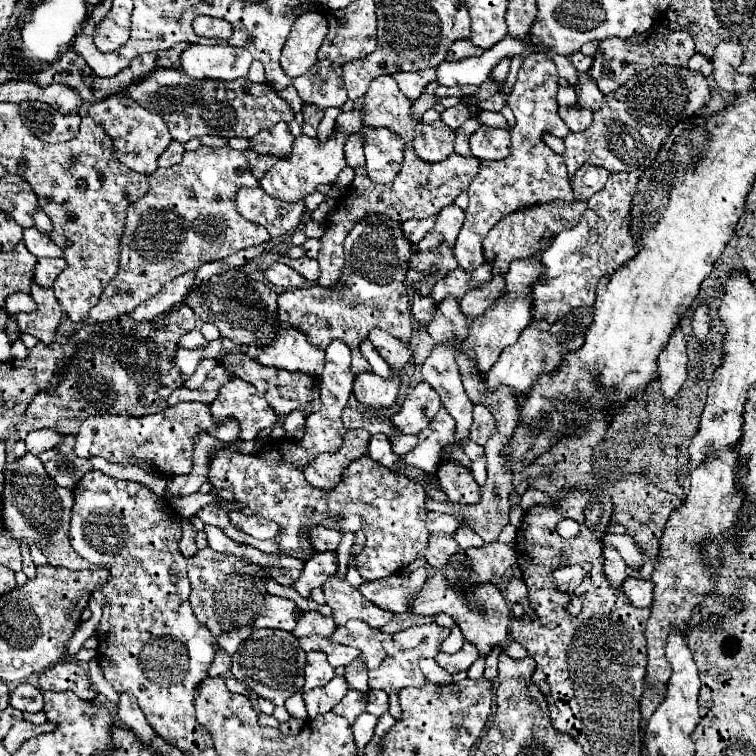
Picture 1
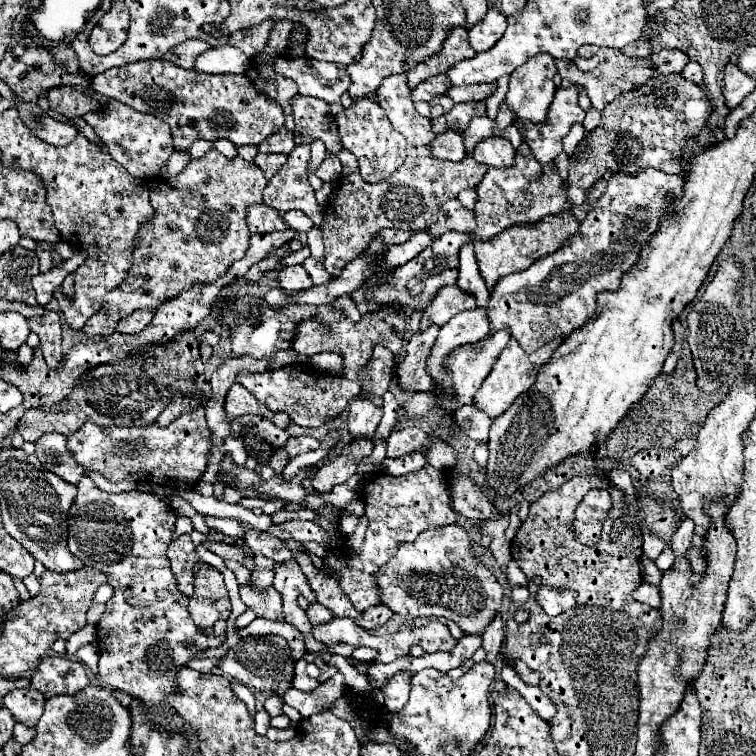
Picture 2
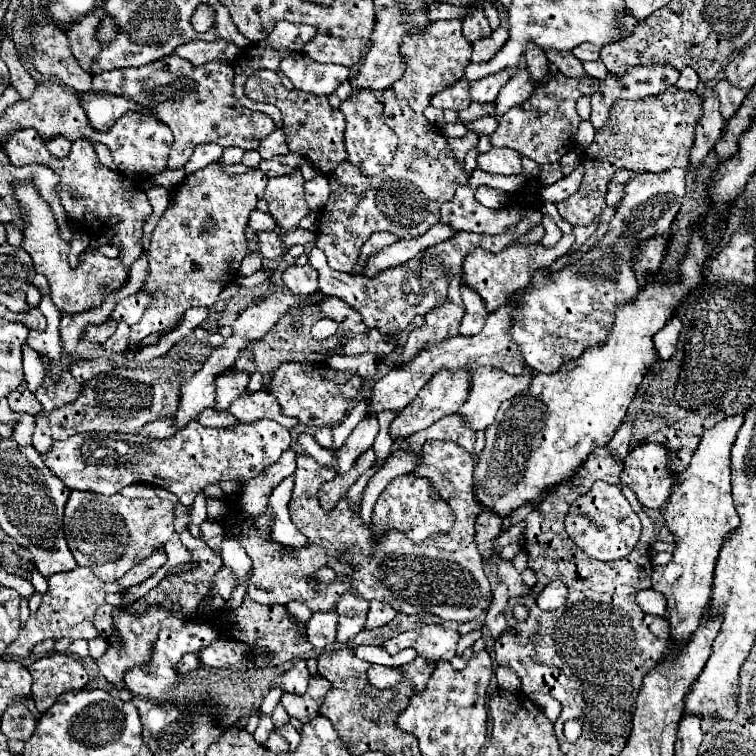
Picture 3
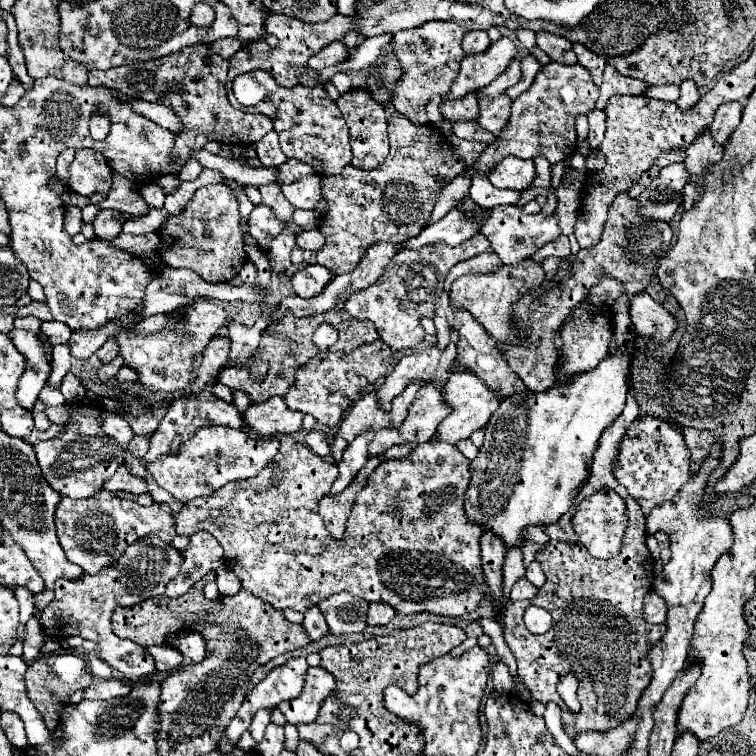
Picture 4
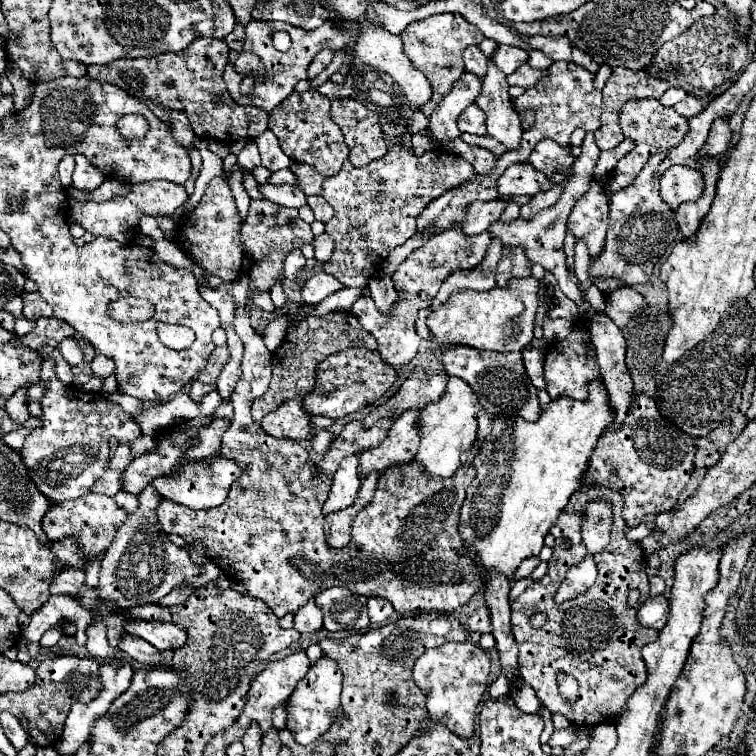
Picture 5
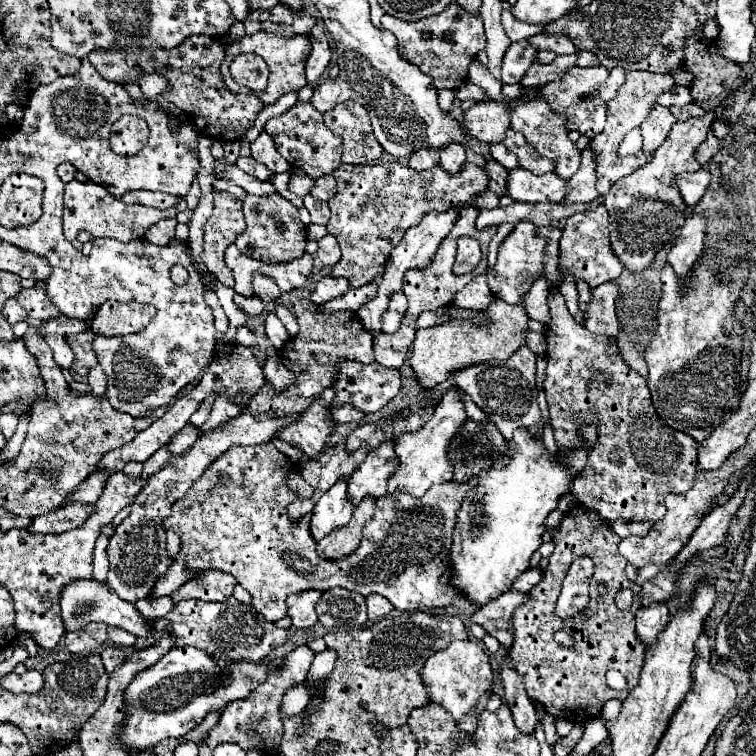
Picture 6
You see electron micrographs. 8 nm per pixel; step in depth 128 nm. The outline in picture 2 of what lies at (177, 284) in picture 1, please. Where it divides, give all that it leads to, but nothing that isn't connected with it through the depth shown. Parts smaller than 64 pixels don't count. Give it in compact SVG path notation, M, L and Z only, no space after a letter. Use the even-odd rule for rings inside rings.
M144 308L144 310L136 310L132 312L130 316L122 318L116 326L116 330L120 334L134 334L134 332L140 332L152 318L154 318L154 308Z

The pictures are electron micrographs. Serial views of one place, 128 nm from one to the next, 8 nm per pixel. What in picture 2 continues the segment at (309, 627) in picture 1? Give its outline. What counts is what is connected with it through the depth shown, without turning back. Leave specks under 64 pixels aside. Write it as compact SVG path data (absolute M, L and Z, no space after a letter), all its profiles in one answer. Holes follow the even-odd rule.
M316 604L308 606L306 614L308 614L308 620L310 620L312 628L320 626L320 624L326 624L326 622L332 620L332 612L328 612L328 608L316 608Z

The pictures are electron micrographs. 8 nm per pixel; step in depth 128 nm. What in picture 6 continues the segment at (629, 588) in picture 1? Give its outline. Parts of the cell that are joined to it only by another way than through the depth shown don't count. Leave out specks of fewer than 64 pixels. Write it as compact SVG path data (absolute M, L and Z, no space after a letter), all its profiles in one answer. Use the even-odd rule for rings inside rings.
M664 602L642 606L636 612L636 632L644 640L644 644L650 644L666 628L668 620L670 612Z

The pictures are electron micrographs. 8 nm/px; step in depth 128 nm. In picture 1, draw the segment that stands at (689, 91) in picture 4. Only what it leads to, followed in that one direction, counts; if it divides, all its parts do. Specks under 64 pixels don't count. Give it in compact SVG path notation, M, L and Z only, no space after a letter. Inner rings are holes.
M694 54L688 62L688 68L696 70L696 72L702 72L704 76L710 76L712 74L712 60L704 54Z

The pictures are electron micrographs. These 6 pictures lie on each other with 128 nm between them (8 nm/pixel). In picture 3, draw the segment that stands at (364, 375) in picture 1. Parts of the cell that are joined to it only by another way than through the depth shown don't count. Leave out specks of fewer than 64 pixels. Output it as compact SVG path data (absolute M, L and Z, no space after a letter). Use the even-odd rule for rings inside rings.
M368 416L362 422L358 422L358 426L352 430L352 434L346 438L342 448L338 450L338 466L340 466L338 472L348 472L356 456L372 448L376 434L378 434L378 418Z

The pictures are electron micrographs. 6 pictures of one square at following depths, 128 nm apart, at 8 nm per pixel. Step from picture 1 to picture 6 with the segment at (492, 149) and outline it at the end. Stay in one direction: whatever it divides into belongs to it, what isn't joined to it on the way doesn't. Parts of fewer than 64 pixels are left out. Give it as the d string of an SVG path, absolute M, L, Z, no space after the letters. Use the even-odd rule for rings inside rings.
M524 168L508 172L508 194L518 202L560 202L564 198L564 180L554 172L536 176Z

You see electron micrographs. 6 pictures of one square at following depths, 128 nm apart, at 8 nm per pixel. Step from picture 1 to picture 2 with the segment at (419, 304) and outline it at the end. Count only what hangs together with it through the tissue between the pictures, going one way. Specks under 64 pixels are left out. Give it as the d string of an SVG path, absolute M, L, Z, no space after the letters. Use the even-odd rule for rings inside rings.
M420 310L410 312L410 326L412 326L412 338L406 346L406 356L398 364L398 380L404 390L424 390L432 388L432 378L428 376L424 364L428 358L428 352L438 336L438 326L430 324L426 330L420 330Z

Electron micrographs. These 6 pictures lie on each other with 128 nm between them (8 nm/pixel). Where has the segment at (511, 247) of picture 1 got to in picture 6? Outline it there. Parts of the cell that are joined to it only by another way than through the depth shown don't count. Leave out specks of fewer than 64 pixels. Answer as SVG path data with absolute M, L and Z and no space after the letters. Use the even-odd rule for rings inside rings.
M494 298L486 310L480 310L482 324L474 320L448 318L444 324L432 328L420 328L412 346L410 364L424 388L432 388L444 382L452 370L460 370L486 360L506 360L522 344L526 344L526 332L530 330L530 316L522 304L508 304Z

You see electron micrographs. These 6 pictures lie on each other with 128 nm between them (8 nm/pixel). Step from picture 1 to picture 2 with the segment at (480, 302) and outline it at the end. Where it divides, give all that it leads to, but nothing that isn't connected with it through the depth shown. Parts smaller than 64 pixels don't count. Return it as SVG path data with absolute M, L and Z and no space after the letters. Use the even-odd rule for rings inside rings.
M654 168L640 170L638 174L612 174L604 196L592 204L586 218L580 222L576 234L572 234L556 252L542 256L528 270L508 274L496 282L490 292L490 304L486 306L486 316L492 330L512 328L512 336L524 346L524 350L534 352L538 346L550 342L556 336L566 338L572 330L588 322L596 312L596 296L602 290L612 290L620 286L620 276L632 262L638 260L638 252L644 242L656 232L660 216L670 210L670 202L682 192L682 176L658 172Z

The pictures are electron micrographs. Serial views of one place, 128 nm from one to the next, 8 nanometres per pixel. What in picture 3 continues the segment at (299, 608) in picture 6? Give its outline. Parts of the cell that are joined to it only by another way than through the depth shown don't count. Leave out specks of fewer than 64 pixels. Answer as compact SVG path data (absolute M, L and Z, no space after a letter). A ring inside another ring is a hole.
M336 612L312 614L312 618L306 622L308 640L318 650L334 644L334 640L336 640L336 628L338 628L338 614Z

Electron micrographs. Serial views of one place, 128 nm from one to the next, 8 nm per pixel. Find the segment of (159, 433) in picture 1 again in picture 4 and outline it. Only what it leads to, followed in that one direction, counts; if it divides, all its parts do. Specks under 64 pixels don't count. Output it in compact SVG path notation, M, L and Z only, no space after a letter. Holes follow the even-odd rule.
M82 406L72 414L72 420L66 422L66 432L54 440L34 444L38 464L42 468L48 484L70 498L90 498L102 490L104 482L110 480L116 470L126 462L128 450L120 446L114 438L106 436L100 428L100 420L90 406ZM224 426L198 428L194 438L184 442L178 448L178 452L160 456L156 462L150 462L146 470L154 476L158 486L162 486L182 504L186 504L198 496L204 496L216 488L222 488L228 482L258 476L274 460L278 446L280 446L280 440L276 438L276 434L264 440L262 438L254 440L240 428L238 430L224 428Z

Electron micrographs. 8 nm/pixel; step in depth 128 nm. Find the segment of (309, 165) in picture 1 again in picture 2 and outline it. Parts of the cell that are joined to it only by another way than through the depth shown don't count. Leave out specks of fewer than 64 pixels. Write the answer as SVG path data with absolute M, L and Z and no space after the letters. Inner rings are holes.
M298 144L286 164L268 180L264 188L264 202L280 212L302 210L316 226L322 224L322 208L316 204L314 188L308 182L310 144ZM326 154L322 166L316 170L316 176L320 176L322 182L336 182L342 174L342 164L338 154Z

